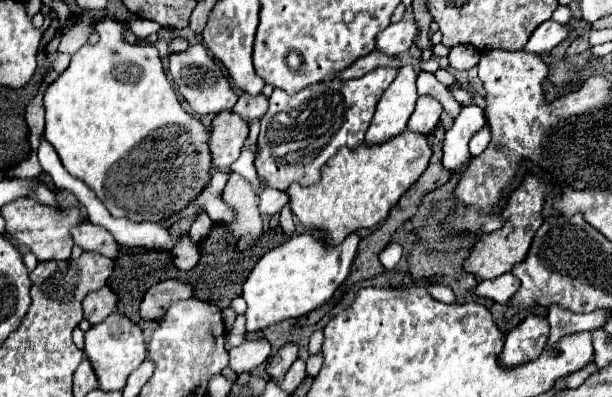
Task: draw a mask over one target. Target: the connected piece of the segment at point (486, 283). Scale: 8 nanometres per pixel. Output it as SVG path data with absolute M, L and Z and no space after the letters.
M508 272L508 274L494 278L494 280L478 280L478 284L470 290L470 294L480 296L480 298L488 298L498 304L506 304L516 294L518 286L520 284L516 282L516 276L512 276Z

